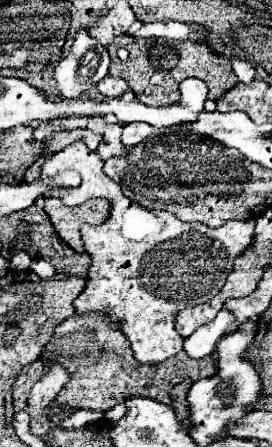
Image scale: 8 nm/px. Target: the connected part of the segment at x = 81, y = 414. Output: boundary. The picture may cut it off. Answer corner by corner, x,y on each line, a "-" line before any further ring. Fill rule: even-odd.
78,409
64,421
60,421
60,429
82,429
88,425
94,425
104,417
104,411
90,411
90,409

